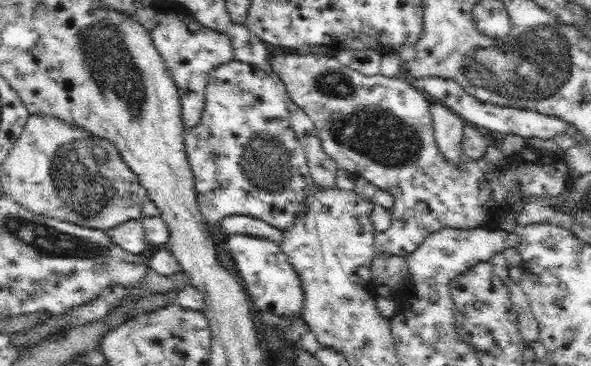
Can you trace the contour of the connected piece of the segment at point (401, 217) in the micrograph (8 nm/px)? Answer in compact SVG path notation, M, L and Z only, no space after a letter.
M306 53L304 55L280 55L280 57L274 57L269 59L270 66L272 66L272 73L276 73L278 79L286 86L286 91L290 98L296 102L296 105L300 106L300 109L304 110L312 122L314 122L314 128L316 128L316 134L320 138L322 148L324 152L336 163L338 171L347 172L352 175L354 179L362 177L369 183L372 183L377 189L382 189L387 193L392 194L394 198L393 207L391 211L391 227L380 233L375 233L374 245L375 253L385 253L386 255L400 255L405 257L410 255L418 246L430 235L431 233L443 230L444 228L454 229L468 229L468 228L486 228L490 230L500 229L505 214L511 210L511 203L507 200L509 195L514 189L521 189L522 196L524 197L548 197L548 195L558 196L563 194L564 188L566 187L566 181L571 178L572 172L567 167L565 161L560 159L554 159L553 154L546 150L540 150L538 148L527 147L520 153L520 157L514 157L512 163L506 163L503 167L490 166L490 162L486 160L486 155L480 160L471 161L468 165L461 165L458 167L456 164L446 160L438 144L436 144L435 135L433 134L433 121L432 114L430 114L430 101L422 92L416 90L410 82L406 82L404 78L399 76L386 77L378 73L376 75L367 76L363 73L354 71L345 65L342 65L336 58L331 54L318 54L318 53Z

